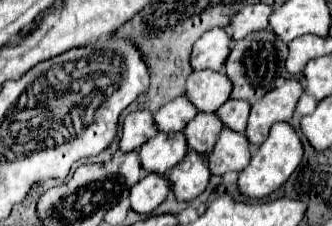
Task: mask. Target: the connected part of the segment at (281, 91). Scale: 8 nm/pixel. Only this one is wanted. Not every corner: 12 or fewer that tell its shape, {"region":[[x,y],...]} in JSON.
{"region":[[289,78],[255,102],[245,130],[263,144],[275,122],[289,122],[303,84]]}

